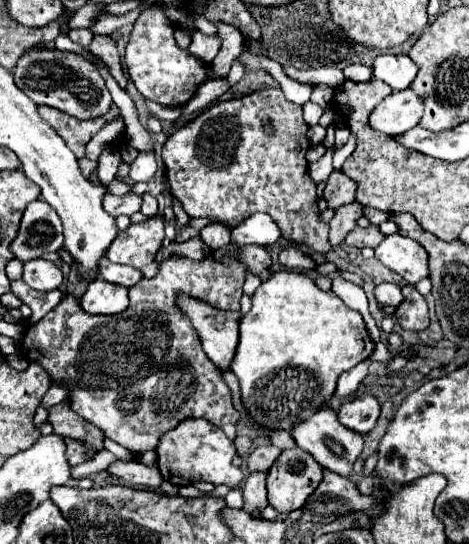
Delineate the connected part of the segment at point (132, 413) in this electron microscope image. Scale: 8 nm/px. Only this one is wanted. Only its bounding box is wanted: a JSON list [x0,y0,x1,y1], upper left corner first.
[20,245,270,455]

